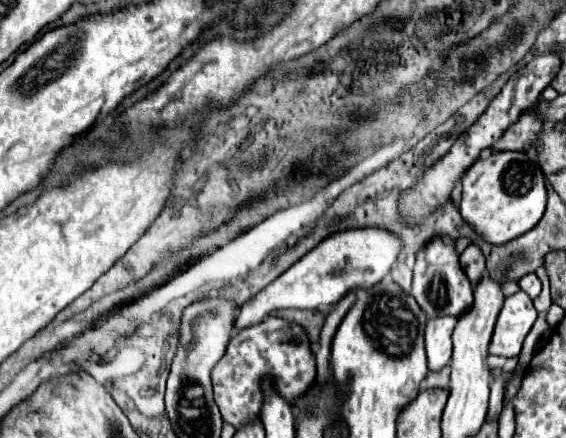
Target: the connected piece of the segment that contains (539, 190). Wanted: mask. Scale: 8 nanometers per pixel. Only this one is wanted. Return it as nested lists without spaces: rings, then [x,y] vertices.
[[[491,151],[467,169],[459,209],[463,219],[487,243],[499,245],[533,229],[543,217],[545,203],[547,187],[543,171],[525,151]]]

